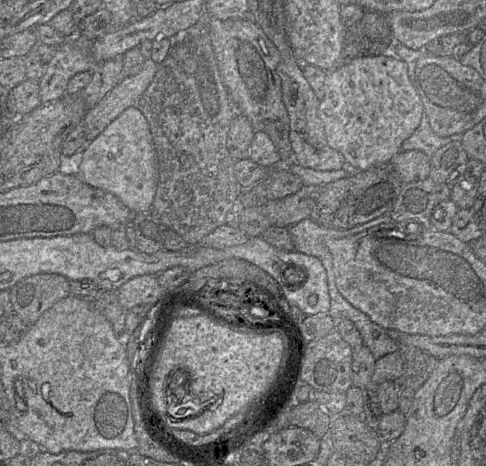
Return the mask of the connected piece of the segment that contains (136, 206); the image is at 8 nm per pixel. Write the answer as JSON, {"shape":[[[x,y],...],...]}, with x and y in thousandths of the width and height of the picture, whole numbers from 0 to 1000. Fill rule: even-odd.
{"shape":[[[280,230],[253,238],[177,311],[158,378],[185,401],[239,421],[272,457],[311,453],[327,393],[325,343],[307,266]]]}

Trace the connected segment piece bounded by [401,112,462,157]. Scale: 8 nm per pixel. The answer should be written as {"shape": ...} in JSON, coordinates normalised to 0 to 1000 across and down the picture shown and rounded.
{"shape":[[[870,240],[866,260],[856,279],[842,292],[825,313],[825,324],[862,322],[887,337],[895,324],[909,313],[951,300],[951,288],[934,288],[922,294],[905,294],[887,277],[879,245]]]}

